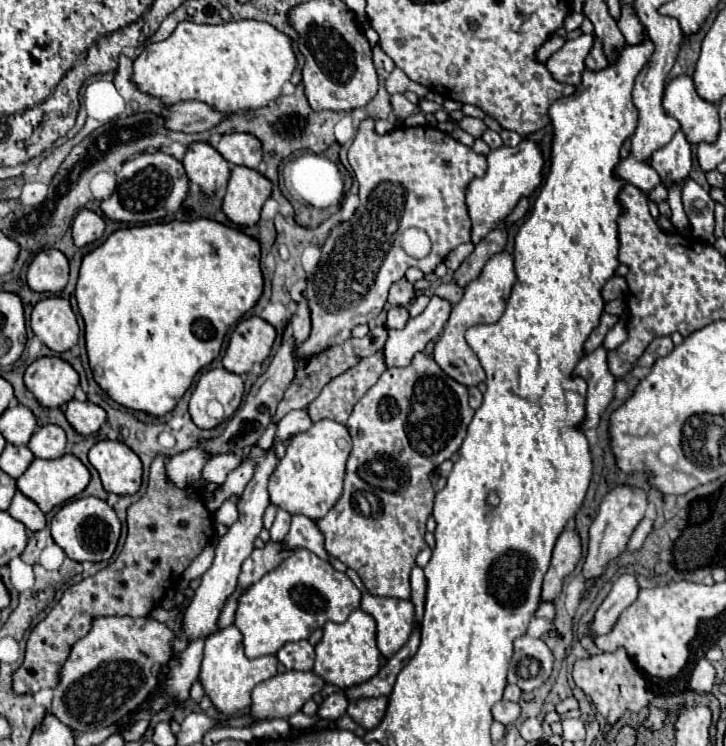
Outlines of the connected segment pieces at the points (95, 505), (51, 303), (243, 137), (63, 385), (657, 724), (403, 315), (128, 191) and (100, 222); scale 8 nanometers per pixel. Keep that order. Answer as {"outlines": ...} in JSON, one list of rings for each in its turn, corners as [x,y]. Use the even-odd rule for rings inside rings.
{"outlines":[[[[89,496],[89,498],[71,500],[63,508],[59,508],[59,512],[53,516],[49,528],[51,528],[53,540],[65,550],[65,554],[71,560],[101,562],[101,560],[109,560],[113,556],[117,540],[119,540],[119,532],[121,532],[121,522],[119,522],[115,510],[105,500],[101,500],[97,496]]],[[[47,296],[39,300],[31,312],[31,328],[53,352],[65,352],[77,346],[79,324],[67,298]]],[[[247,132],[225,134],[217,150],[227,162],[247,168],[257,168],[263,160],[263,144],[259,144],[259,140],[255,140],[255,136]]],[[[43,356],[25,370],[25,386],[39,404],[59,408],[73,398],[75,388],[79,386],[79,374],[59,356]]],[[[649,708],[649,716],[645,720],[645,726],[651,728],[651,730],[659,730],[663,726],[663,718],[665,718],[665,712],[663,710],[657,710],[657,708]]],[[[397,306],[397,308],[391,308],[391,310],[387,312],[385,326],[387,326],[389,330],[399,330],[399,328],[403,328],[403,326],[407,324],[407,320],[409,320],[407,308],[401,308],[401,306]]],[[[161,150],[155,154],[143,152],[139,158],[129,160],[117,172],[117,190],[111,198],[101,202],[101,210],[105,216],[117,222],[139,222],[149,224],[161,220],[179,210],[181,202],[189,192],[189,178],[179,160]]],[[[79,210],[79,214],[73,220],[73,240],[77,246],[87,246],[95,240],[99,240],[105,232],[105,220],[95,214],[93,210]]]]}

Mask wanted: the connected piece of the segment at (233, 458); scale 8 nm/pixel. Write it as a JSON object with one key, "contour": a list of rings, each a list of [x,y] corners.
{"contour":[[[225,454],[225,456],[215,456],[203,466],[203,478],[207,482],[215,482],[223,486],[227,474],[241,464],[241,456],[237,454]]]}

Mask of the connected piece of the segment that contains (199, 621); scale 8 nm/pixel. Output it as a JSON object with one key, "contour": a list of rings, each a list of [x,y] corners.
{"contour":[[[267,450],[265,460],[257,466],[257,470],[255,470],[251,482],[247,484],[245,492],[239,496],[239,504],[237,504],[239,520],[219,540],[211,568],[201,576],[201,584],[195,590],[193,598],[189,600],[189,604],[183,612],[181,632],[187,640],[199,640],[199,636],[215,634],[215,620],[219,620],[219,608],[223,608],[223,604],[227,604],[227,596],[231,596],[231,592],[235,592],[237,578],[239,578],[239,572],[241,572],[241,564],[253,552],[253,540],[263,530],[263,512],[269,506],[267,480],[271,476],[271,472],[275,470],[275,466],[277,466],[277,458],[275,458],[273,450]]]}

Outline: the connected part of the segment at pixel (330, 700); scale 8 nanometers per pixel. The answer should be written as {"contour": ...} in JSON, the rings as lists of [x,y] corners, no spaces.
{"contour":[[[333,692],[319,704],[319,710],[315,716],[321,720],[337,720],[339,716],[345,714],[345,708],[347,708],[345,696],[341,696],[339,692]]]}

